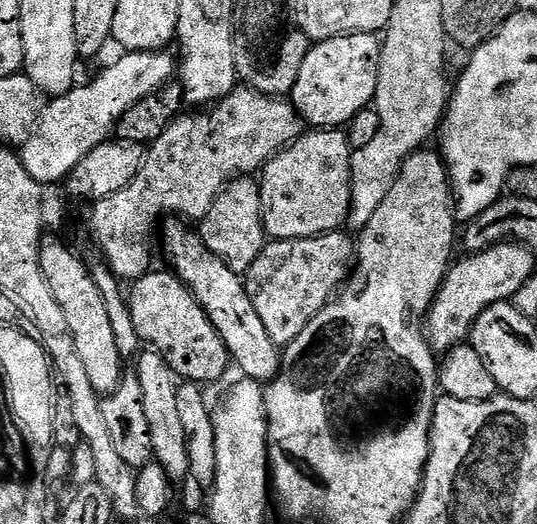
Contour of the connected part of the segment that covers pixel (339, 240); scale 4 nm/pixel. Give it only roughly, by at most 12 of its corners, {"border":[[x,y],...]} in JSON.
{"border":[[344,232],[269,241],[243,275],[289,346],[354,265]]}

